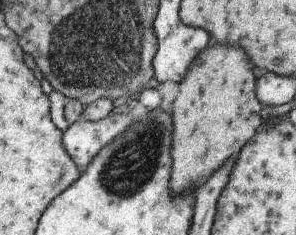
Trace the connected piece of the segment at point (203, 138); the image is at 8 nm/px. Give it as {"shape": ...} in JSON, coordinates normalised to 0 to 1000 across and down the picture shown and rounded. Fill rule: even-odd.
{"shape":[[[703,187],[628,298],[628,323],[601,357],[601,409],[578,464],[578,736],[571,813],[601,826],[622,809],[659,809],[686,787],[682,766],[709,749],[750,694],[838,604],[882,528],[875,426],[861,413],[861,340],[851,281],[804,196]]]}

